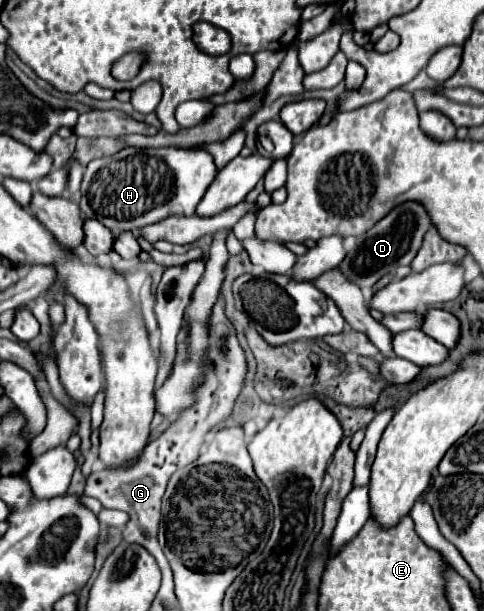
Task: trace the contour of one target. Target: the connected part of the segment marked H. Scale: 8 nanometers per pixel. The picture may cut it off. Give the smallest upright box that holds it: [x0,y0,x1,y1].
[79,147,215,233]

